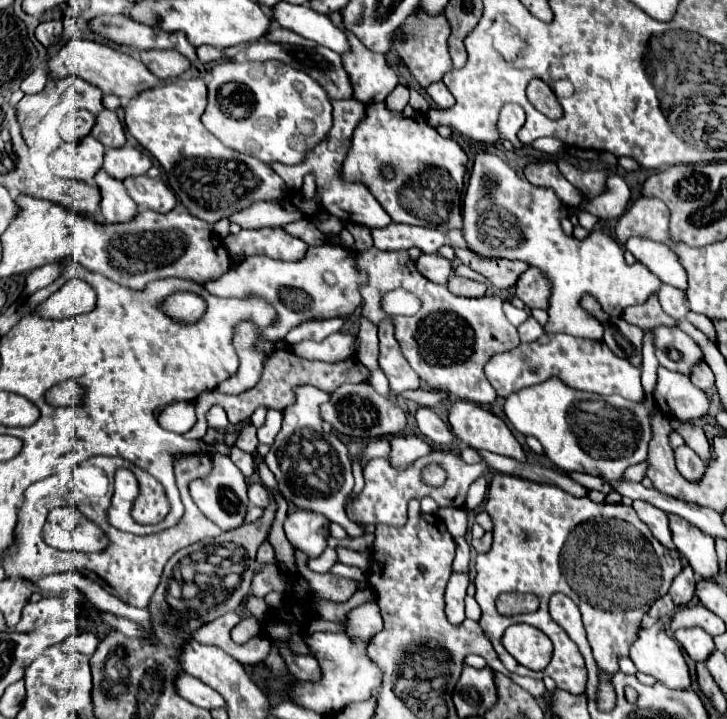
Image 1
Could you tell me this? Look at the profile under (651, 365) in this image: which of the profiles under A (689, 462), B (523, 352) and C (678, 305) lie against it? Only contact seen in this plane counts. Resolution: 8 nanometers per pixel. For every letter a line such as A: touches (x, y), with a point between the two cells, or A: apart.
A: apart
B: touches (641, 381)
C: apart

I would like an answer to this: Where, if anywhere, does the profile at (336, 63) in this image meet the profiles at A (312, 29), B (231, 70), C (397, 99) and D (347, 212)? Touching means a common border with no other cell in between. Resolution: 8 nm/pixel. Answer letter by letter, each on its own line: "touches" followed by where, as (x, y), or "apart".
A: touches (330, 49)
B: touches (296, 69)
C: apart
D: touches (342, 99)

